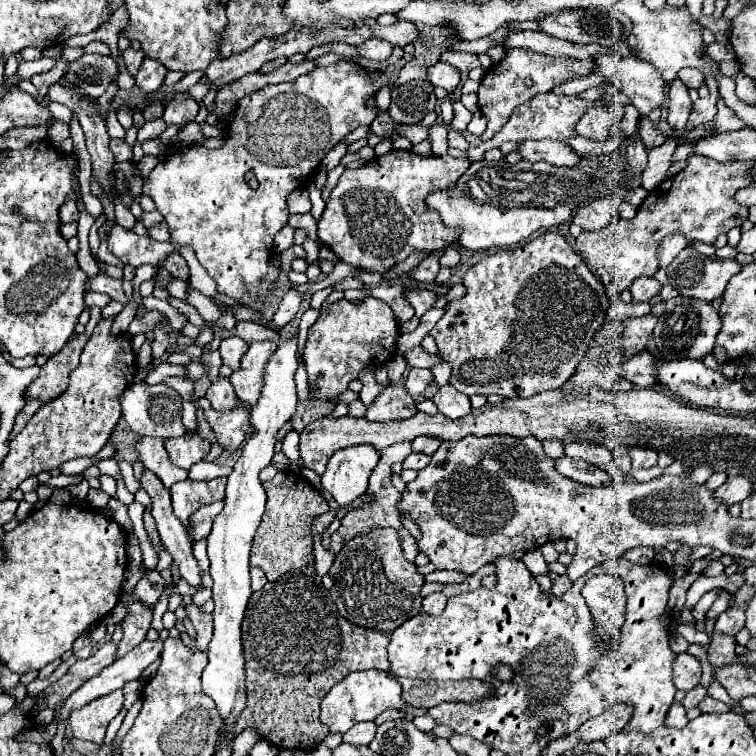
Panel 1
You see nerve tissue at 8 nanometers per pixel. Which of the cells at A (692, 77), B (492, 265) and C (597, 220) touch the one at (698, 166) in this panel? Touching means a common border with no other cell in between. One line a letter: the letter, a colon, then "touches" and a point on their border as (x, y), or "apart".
A: apart
B: touches (594, 275)
C: touches (598, 229)

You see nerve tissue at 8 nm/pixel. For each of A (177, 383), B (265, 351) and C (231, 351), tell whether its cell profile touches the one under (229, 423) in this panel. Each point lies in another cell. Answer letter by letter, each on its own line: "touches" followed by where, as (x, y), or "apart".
A: apart
B: touches (245, 402)
C: apart

